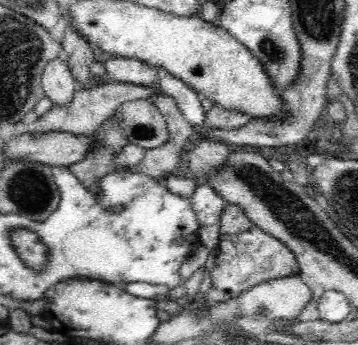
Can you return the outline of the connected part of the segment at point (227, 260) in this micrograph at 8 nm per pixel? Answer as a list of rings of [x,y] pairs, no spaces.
[[[227,202],[220,222],[218,255],[215,267],[210,272],[212,282],[205,303],[222,302],[237,297],[256,283],[299,273],[299,262],[293,252],[284,243],[257,227],[240,205]]]

